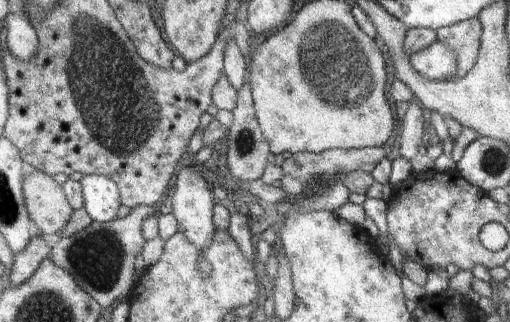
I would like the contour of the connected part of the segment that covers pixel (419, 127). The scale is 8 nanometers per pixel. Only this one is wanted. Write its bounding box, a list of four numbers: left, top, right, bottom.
[400,103,427,161]

